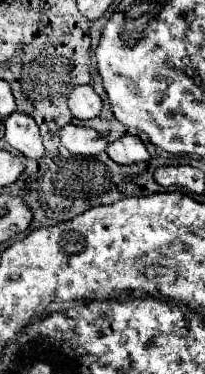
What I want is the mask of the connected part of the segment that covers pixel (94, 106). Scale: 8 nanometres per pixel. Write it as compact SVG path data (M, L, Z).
M83 84L83 86L75 86L73 92L69 94L69 110L77 120L89 120L99 116L103 108L101 98L95 94L93 86Z

